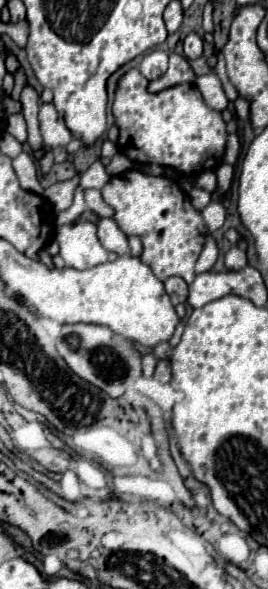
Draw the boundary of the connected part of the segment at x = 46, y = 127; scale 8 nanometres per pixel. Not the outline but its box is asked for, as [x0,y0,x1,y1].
[38,103,72,149]

